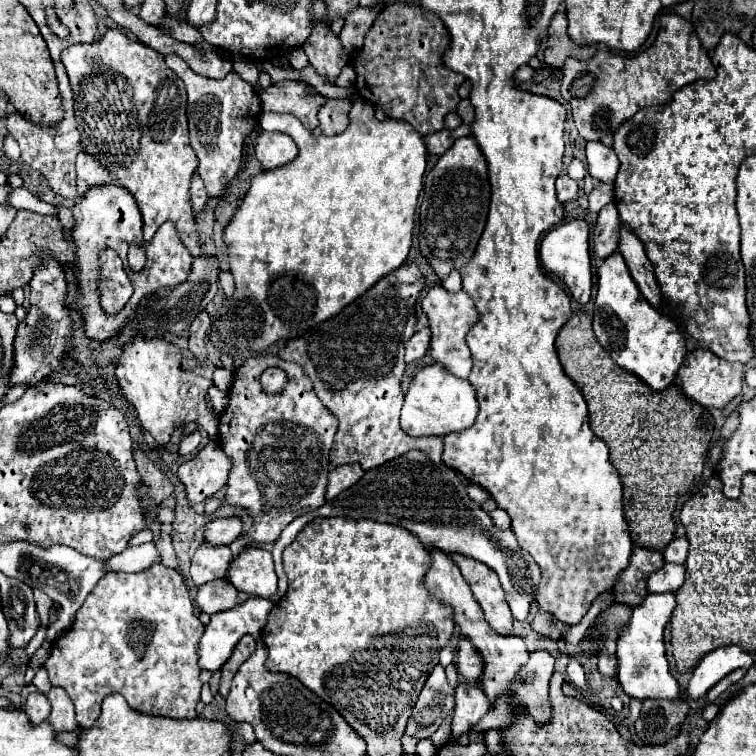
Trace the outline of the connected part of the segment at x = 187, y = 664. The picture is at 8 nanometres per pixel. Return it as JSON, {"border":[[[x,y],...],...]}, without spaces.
{"border":[[[158,563],[142,573],[106,573],[78,609],[74,625],[54,641],[52,653],[46,661],[50,683],[68,691],[80,727],[94,725],[100,715],[100,703],[110,693],[120,693],[130,709],[144,715],[194,719],[202,689],[196,657],[196,645],[202,631],[204,625],[196,617],[184,579],[176,569]]]}

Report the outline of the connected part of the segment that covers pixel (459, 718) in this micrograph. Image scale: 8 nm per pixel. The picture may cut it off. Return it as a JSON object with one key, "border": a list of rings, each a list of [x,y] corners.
{"border":[[[458,685],[456,689],[456,707],[452,717],[452,737],[458,739],[466,731],[474,729],[476,723],[488,713],[490,701],[484,697],[484,691],[474,685]]]}

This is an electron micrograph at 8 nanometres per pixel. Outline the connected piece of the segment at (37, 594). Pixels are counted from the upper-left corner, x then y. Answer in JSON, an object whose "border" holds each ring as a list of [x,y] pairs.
{"border":[[[34,589],[34,599],[36,599],[38,615],[40,615],[40,629],[28,645],[38,645],[38,637],[46,637],[46,633],[48,633],[48,613],[50,613],[50,607],[52,607],[52,599],[46,593],[42,593],[40,589]]]}

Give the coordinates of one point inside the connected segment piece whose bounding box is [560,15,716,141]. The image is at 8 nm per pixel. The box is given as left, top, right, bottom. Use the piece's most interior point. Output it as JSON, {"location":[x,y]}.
{"location":[603,92]}

